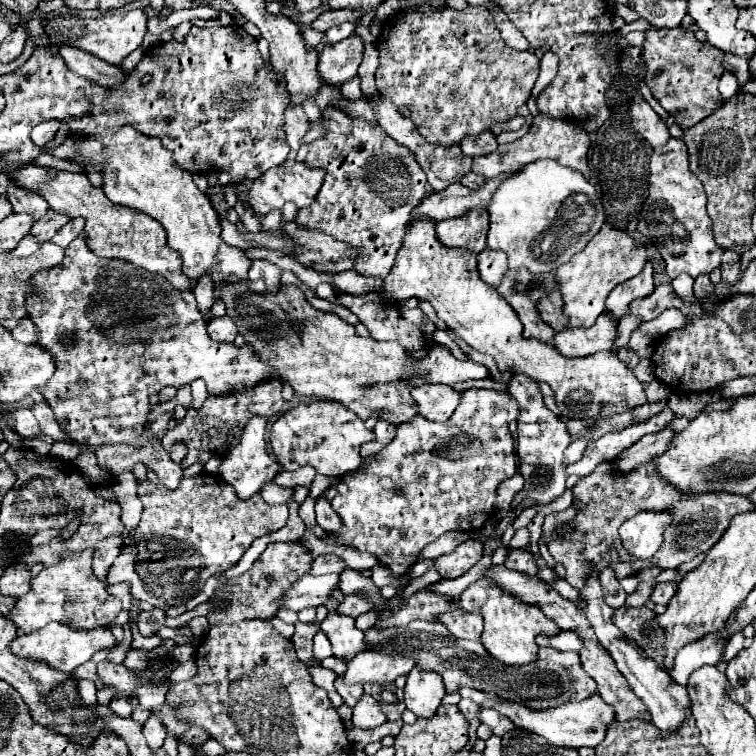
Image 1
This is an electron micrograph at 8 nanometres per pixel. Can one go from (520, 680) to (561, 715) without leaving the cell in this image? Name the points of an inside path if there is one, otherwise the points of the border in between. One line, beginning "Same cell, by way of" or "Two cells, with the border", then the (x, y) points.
Two cells, with the border (466, 687), (497, 694), (498, 698), (505, 701), (521, 702), (533, 709), (548, 709), (569, 701), (582, 701), (588, 698), (590, 694), (597, 692)

